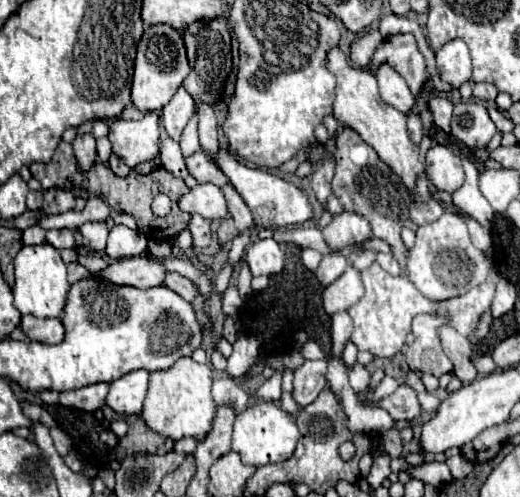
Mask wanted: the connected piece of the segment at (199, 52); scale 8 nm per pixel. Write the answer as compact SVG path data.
M217 18L211 22L201 20L197 24L189 24L189 28L185 28L183 36L185 36L185 46L187 46L189 66L191 66L191 74L183 82L183 88L191 94L191 98L195 102L205 102L205 104L213 106L225 98L225 90L223 90L225 84L223 82L233 72L231 34L229 34L227 22L225 22L225 18Z

